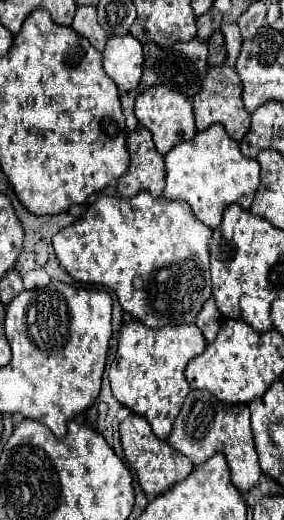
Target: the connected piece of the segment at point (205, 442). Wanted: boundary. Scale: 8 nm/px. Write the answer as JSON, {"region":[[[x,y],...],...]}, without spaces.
{"region":[[[194,389],[188,393],[182,411],[174,421],[168,443],[178,453],[184,453],[196,467],[208,461],[214,453],[224,453],[232,471],[232,483],[238,487],[238,491],[250,491],[262,473],[252,441],[248,405],[228,405],[206,391]]]}

